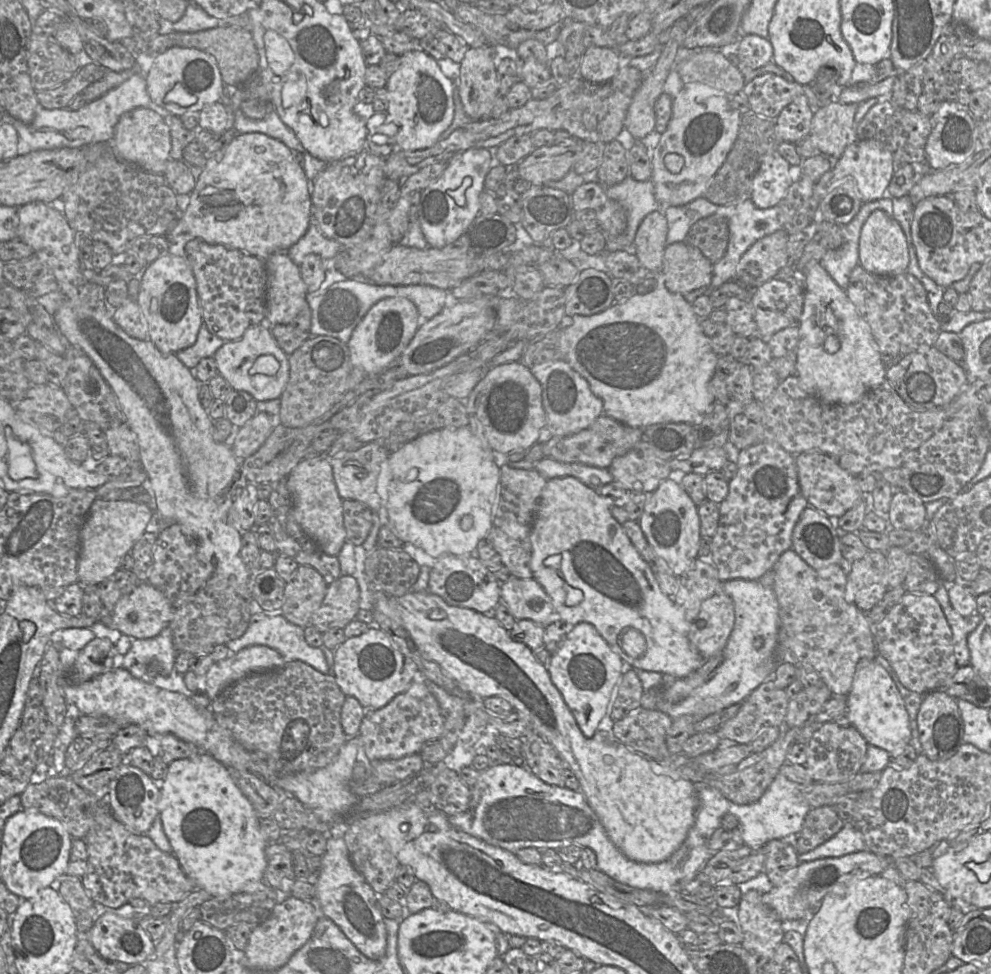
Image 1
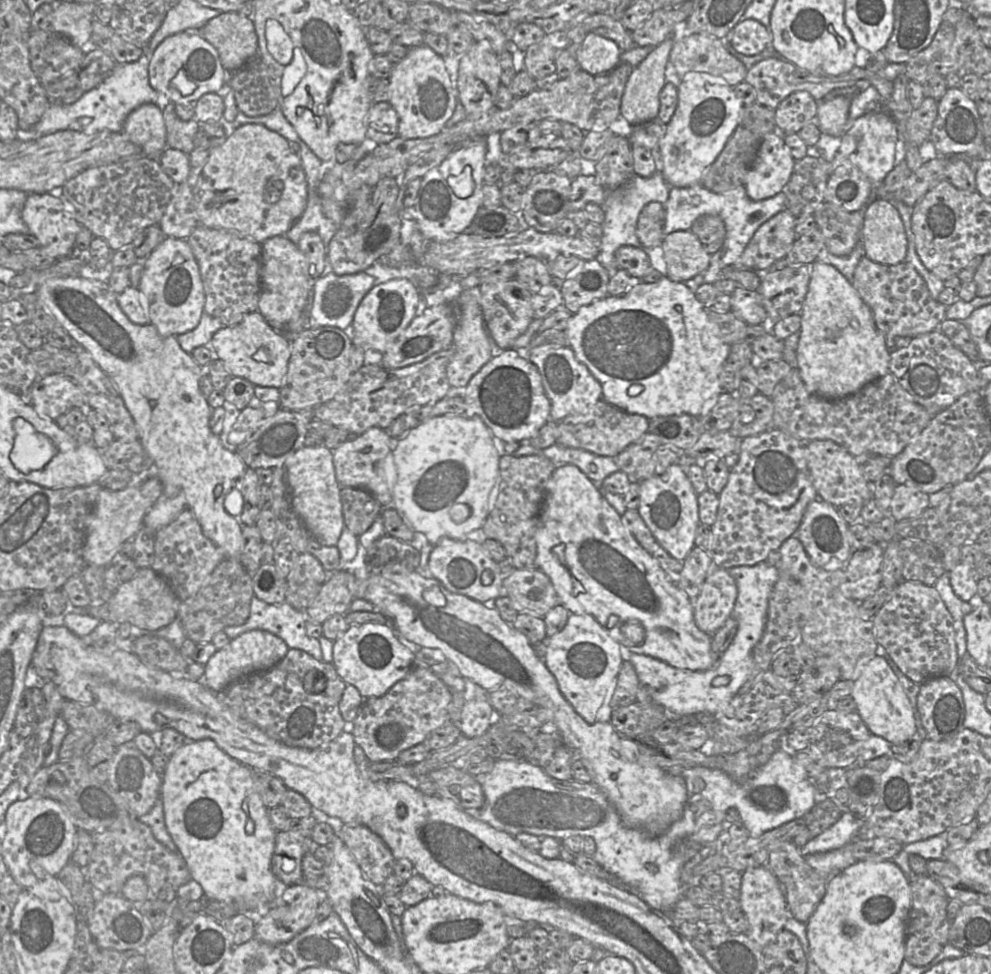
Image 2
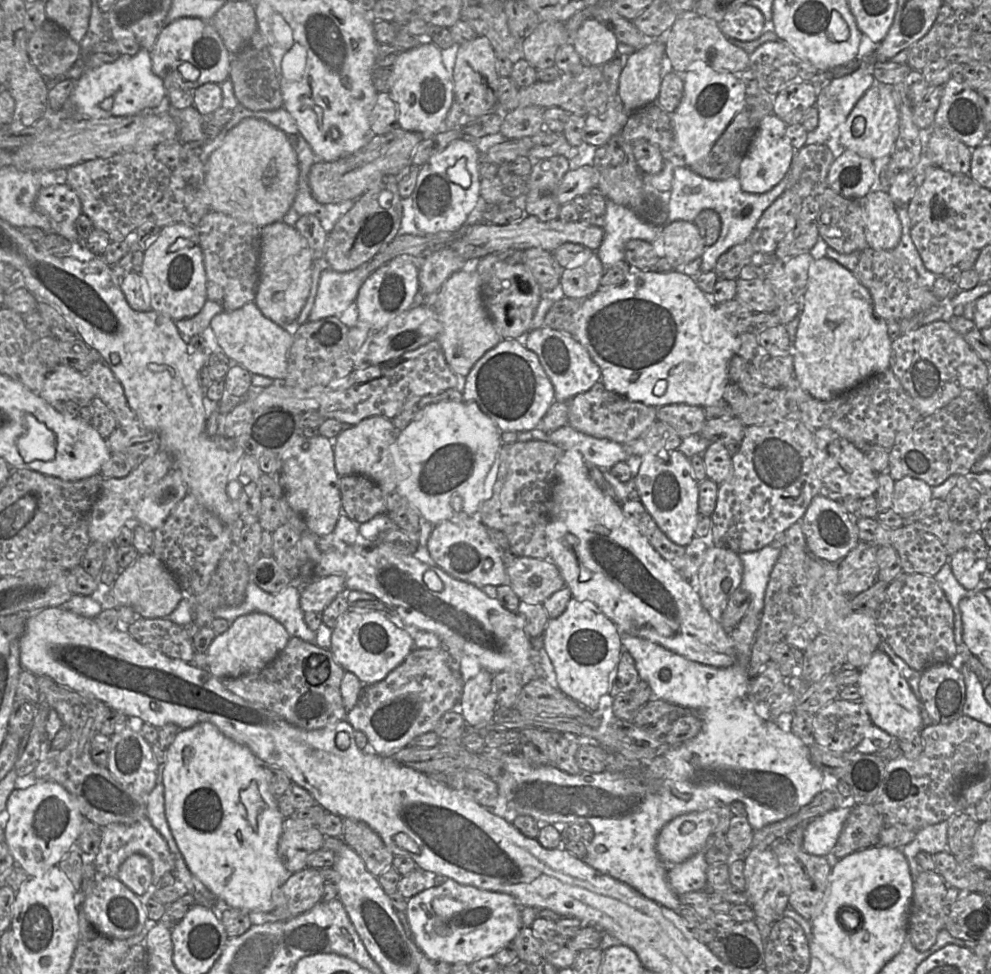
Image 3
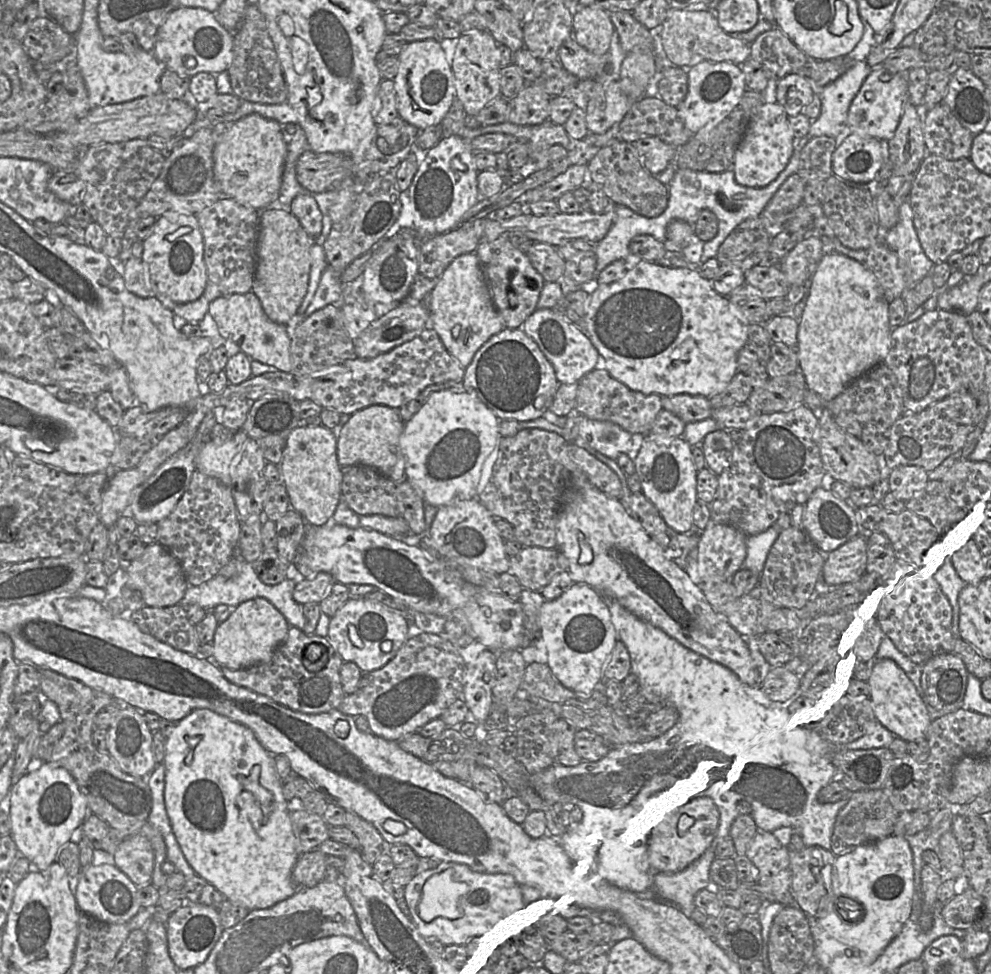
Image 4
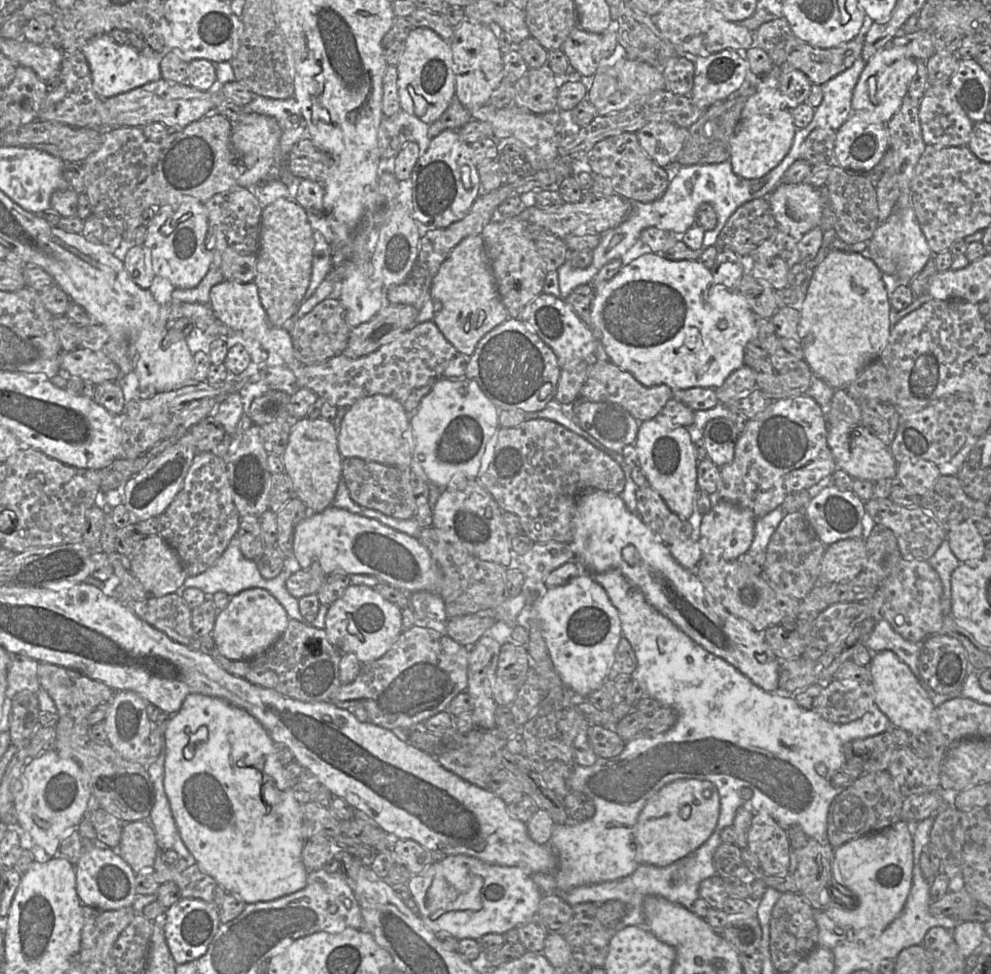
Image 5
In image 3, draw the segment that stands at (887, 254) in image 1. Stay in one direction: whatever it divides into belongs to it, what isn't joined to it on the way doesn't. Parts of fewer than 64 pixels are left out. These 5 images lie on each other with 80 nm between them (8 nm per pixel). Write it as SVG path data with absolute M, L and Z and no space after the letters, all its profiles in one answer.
M871 191L863 200L865 237L869 248L893 250L900 242L902 227L897 206L888 192Z

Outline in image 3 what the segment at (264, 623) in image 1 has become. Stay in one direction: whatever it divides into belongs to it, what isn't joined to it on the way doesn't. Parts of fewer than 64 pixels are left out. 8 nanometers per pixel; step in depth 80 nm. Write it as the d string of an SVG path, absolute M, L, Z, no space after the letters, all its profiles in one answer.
M249 580L244 601L238 606L221 607L214 611L214 617L220 617L226 620L235 620L241 615L253 612L267 614L284 626L290 637L297 637L306 642L315 643L315 632L311 631L305 621L304 612L299 603L300 589L289 584L282 591L271 594L260 589L253 581Z

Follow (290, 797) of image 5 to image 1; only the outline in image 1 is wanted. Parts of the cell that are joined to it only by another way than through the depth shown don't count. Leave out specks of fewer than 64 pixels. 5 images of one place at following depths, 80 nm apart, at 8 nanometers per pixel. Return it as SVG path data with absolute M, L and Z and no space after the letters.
M207 752L201 753L196 758L175 760L168 765L167 774L159 786L160 799L158 802L158 810L164 833L171 844L172 853L177 858L186 876L194 883L196 889L202 889L212 897L223 897L237 893L255 893L269 887L264 881L264 874L267 867L265 849L268 844L261 833L261 820L257 816L250 801L235 784L229 769L224 764L217 761Z

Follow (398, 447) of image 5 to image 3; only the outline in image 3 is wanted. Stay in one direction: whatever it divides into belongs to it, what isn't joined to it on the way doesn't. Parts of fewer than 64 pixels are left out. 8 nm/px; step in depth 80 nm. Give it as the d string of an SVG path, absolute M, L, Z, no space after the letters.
M371 416L356 425L349 426L333 440L334 461L337 474L364 475L372 479L381 490L390 495L397 485L397 435L392 420L383 416Z

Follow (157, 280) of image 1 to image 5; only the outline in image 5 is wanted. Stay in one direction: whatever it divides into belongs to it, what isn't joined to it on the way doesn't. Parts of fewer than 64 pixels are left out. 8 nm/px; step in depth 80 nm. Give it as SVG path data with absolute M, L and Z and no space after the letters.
M191 196L160 207L146 228L144 249L149 250L155 276L166 278L176 289L193 289L207 274L213 254L206 247L208 212L204 203Z

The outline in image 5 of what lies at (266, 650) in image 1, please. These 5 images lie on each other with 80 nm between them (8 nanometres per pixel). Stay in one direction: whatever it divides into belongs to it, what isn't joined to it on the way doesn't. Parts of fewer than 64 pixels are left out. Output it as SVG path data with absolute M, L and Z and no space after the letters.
M251 588L230 597L225 609L216 615L212 632L216 649L230 660L248 660L265 652L285 632L289 617L283 606L267 590Z

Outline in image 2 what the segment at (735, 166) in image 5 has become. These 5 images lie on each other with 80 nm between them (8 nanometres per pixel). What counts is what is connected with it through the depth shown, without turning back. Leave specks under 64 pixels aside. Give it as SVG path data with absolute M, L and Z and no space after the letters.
M779 131L766 134L757 153L756 162L746 176L744 188L748 197L753 201L762 201L783 191L793 173L794 162L784 142L784 135Z

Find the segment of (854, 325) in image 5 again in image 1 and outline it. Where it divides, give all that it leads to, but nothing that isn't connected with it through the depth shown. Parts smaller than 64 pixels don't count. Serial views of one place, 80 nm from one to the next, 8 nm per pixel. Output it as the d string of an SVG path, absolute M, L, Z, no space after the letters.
M820 262L808 264L804 271L804 303L799 322L799 341L796 351L796 375L801 389L829 404L849 405L858 402L868 391L886 380L887 368L872 335L869 324L859 314Z

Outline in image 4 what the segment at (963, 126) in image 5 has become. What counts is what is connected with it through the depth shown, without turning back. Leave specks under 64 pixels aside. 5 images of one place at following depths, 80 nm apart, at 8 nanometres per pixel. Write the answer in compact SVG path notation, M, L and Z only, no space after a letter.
M942 102L922 114L922 130L926 154L948 160L970 158L973 135Z

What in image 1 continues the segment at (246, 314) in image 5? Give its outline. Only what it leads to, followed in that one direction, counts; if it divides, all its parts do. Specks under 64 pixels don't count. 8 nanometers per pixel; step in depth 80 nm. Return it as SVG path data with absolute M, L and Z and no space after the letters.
M267 323L250 327L240 339L224 342L213 357L218 372L232 389L245 391L256 401L280 399L289 379L289 356L279 347L270 328Z

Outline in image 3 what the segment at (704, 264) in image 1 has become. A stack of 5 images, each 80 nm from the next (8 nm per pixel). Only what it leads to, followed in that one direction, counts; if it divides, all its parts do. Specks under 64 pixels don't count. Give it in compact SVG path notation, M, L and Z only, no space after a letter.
M674 221L663 229L665 257L676 269L701 258L705 246L693 222Z

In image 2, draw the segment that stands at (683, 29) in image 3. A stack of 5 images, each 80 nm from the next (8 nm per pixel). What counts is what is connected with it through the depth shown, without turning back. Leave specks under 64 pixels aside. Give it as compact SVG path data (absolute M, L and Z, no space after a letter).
M692 34L674 41L669 62L675 66L682 79L688 72L703 72L724 79L731 87L745 81L747 68L736 56L732 55L720 39L709 34Z

